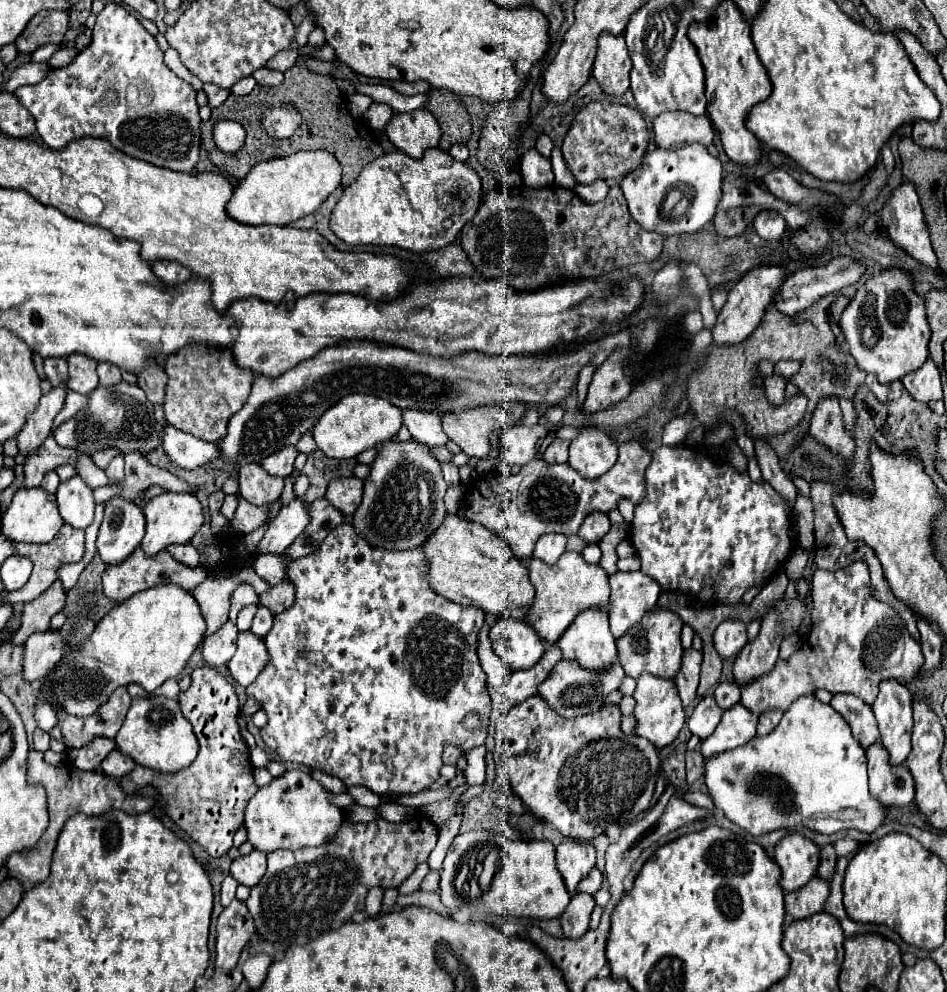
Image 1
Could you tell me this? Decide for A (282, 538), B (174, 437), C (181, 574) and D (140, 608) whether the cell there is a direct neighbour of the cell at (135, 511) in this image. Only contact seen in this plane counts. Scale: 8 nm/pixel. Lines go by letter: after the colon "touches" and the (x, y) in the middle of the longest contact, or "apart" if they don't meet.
A: apart
B: apart
C: touches (125, 559)
D: apart

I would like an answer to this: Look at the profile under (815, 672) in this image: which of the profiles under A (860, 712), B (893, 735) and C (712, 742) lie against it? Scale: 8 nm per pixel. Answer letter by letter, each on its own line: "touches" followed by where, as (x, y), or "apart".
A: touches (855, 696)
B: touches (884, 680)
C: touches (749, 709)

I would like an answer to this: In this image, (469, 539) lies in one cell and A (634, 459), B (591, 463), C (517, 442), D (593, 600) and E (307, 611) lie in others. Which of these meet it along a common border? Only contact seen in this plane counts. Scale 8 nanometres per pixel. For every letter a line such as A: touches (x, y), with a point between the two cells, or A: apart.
A: touches (495, 534)
B: apart
C: apart
D: touches (533, 586)
E: touches (441, 594)

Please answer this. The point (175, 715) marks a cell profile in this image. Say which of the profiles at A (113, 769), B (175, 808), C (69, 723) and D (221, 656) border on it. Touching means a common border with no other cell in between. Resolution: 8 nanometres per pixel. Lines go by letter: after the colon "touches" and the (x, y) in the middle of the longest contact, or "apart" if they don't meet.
A: touches (126, 755)
B: touches (196, 739)
C: touches (123, 719)
D: apart

